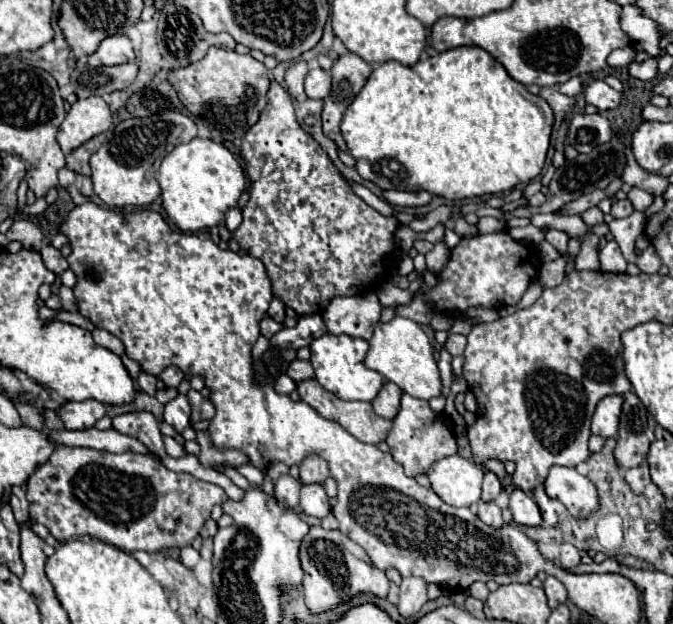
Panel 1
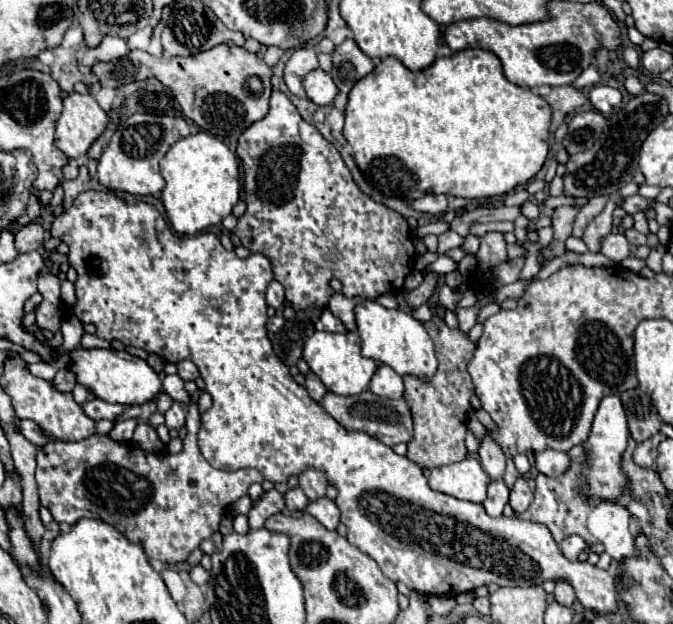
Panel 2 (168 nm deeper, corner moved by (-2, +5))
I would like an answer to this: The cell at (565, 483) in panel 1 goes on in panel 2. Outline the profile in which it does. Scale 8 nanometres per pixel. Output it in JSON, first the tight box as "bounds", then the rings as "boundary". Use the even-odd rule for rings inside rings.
{"bounds":[535,450,569,476],"boundary":[[[543,450],[535,454],[535,468],[545,476],[561,476],[569,466],[569,456],[557,450]]]}

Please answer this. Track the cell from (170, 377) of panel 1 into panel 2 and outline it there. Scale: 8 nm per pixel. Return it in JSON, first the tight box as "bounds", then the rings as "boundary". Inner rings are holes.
{"bounds":[177,360,199,380],"boundary":[[[181,360],[177,364],[177,374],[183,378],[183,380],[197,380],[199,378],[199,370],[197,366],[191,362],[191,360]]]}

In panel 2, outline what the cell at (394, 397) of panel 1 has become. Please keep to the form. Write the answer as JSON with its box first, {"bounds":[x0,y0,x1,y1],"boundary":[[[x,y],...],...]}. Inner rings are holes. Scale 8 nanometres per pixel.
{"bounds":[369,364,403,398],"boundary":[[[381,364],[377,368],[371,384],[369,384],[369,390],[375,392],[377,396],[399,398],[399,396],[403,396],[403,380],[401,380],[401,376],[393,368]]]}

